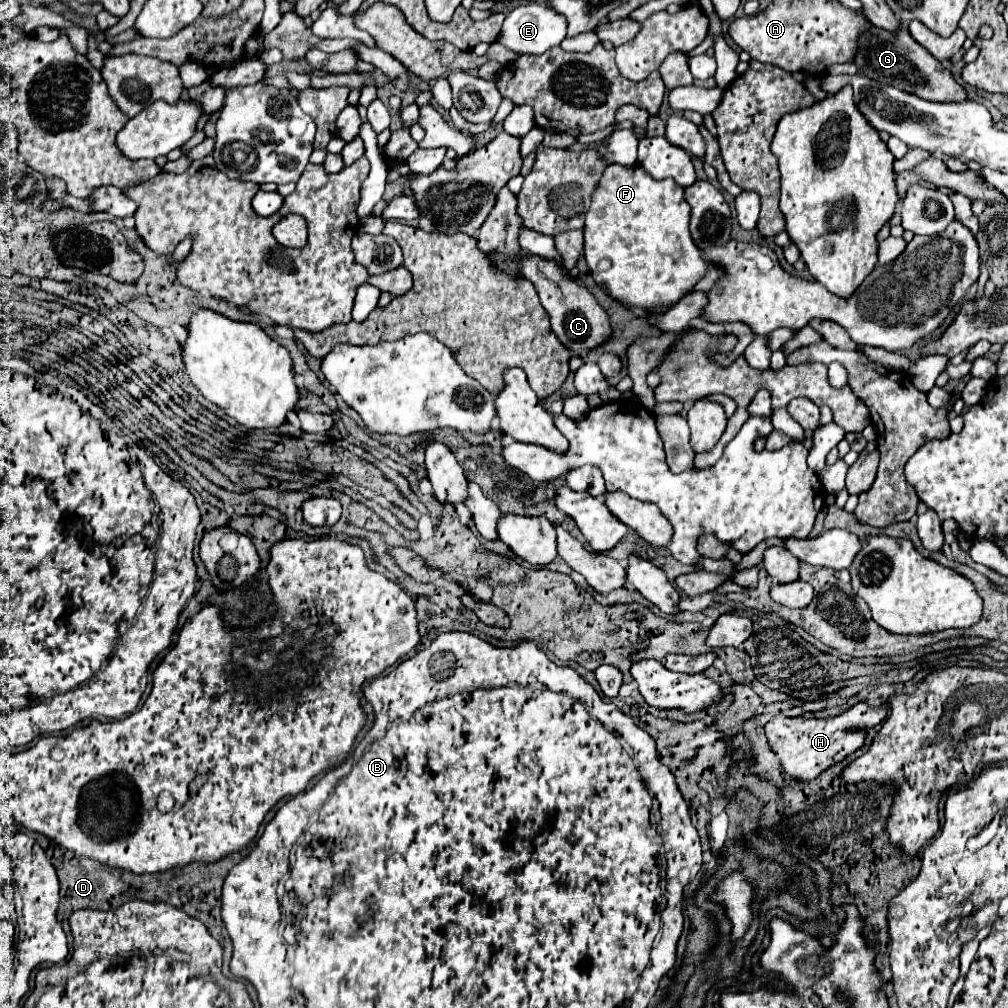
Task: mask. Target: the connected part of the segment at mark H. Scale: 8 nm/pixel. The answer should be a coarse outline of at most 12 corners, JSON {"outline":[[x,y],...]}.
{"outline":[[886,705],[766,723],[784,773],[810,781],[858,751]]}

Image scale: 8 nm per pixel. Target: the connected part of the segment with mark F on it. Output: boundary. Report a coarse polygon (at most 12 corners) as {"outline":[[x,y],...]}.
{"outline":[[610,165],[586,213],[594,281],[674,305],[704,275],[684,187]]}

